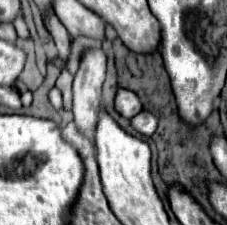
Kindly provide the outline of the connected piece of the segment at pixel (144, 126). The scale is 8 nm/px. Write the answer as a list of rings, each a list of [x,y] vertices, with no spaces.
[[[142,111],[142,113],[138,113],[138,115],[132,119],[132,127],[134,127],[138,133],[150,137],[150,135],[156,131],[156,127],[158,127],[158,119],[156,119],[150,111]]]

